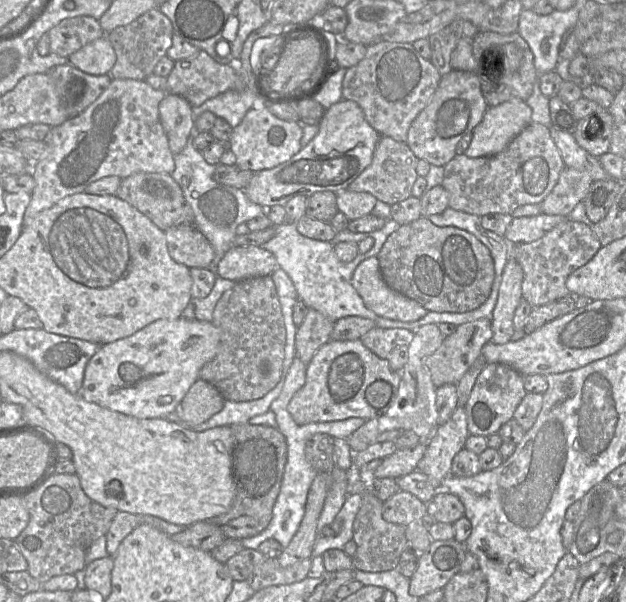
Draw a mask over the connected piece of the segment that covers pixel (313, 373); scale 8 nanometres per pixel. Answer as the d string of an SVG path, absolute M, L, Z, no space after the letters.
M360 339L348 341L329 340L320 347L307 364L305 384L293 395L287 410L299 425L339 421L351 417L369 420L377 418L388 411L397 397L399 384L400 373L393 371L387 360L377 356Z

